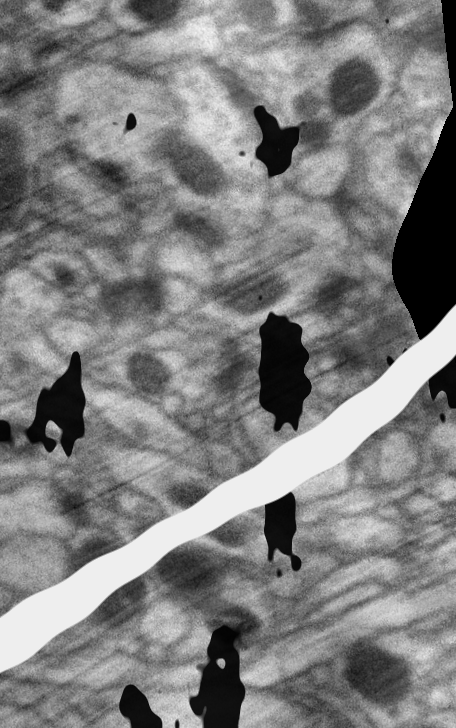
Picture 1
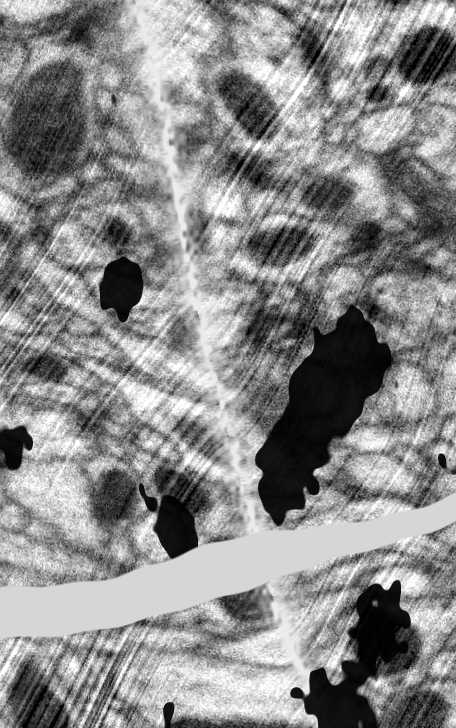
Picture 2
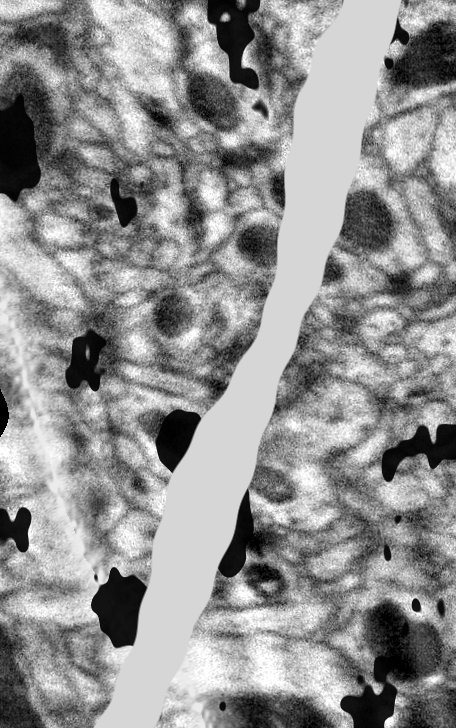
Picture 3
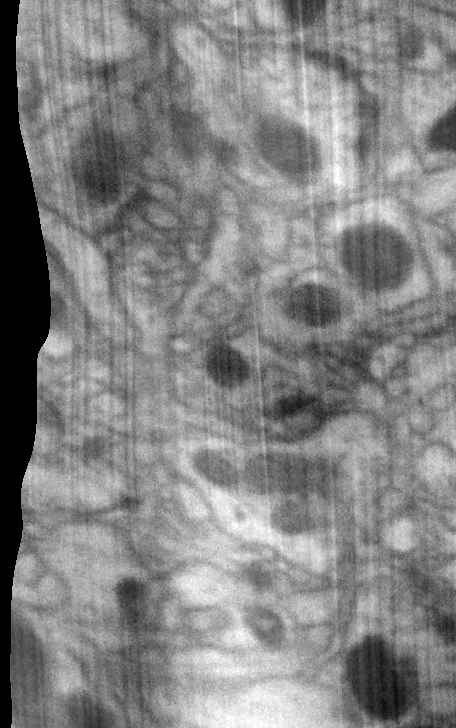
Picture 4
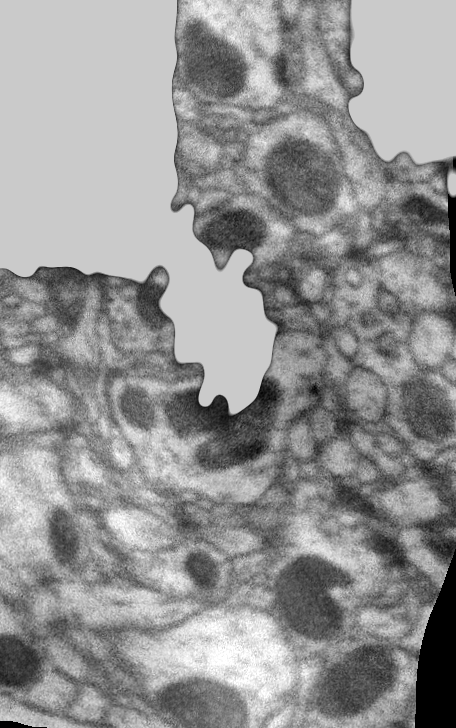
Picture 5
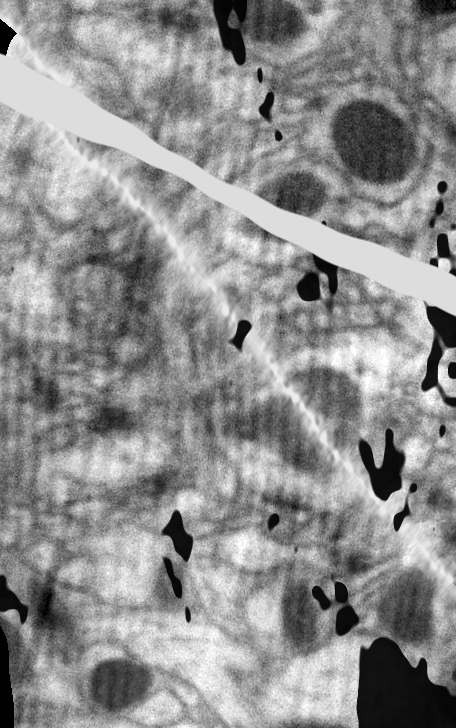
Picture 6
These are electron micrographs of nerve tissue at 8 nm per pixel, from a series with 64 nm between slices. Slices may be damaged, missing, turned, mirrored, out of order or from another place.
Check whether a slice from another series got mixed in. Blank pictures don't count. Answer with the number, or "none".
none

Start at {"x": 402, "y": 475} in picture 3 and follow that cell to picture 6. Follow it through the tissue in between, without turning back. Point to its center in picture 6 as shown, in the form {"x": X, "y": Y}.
{"x": 417, "y": 451}

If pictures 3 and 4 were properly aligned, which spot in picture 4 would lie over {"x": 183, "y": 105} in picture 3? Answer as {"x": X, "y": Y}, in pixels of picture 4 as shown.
{"x": 253, "y": 154}

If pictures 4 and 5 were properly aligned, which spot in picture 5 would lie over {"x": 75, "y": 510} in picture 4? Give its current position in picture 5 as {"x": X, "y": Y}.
{"x": 11, "y": 429}

